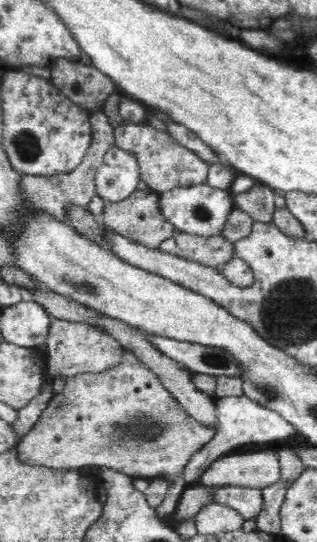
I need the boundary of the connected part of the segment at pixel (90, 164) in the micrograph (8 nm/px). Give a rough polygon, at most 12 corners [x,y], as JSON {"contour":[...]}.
{"contour":[[101,109],[90,115],[91,145],[71,172],[22,173],[20,193],[32,213],[70,225],[67,205],[87,208],[94,177],[114,146]]}

